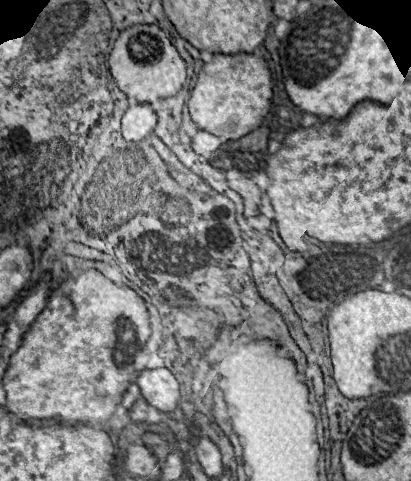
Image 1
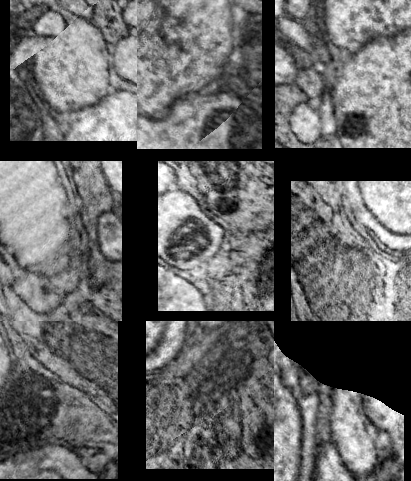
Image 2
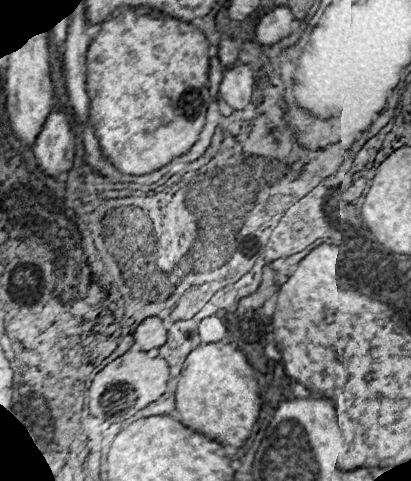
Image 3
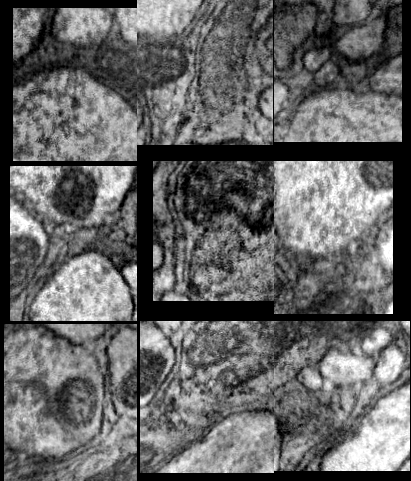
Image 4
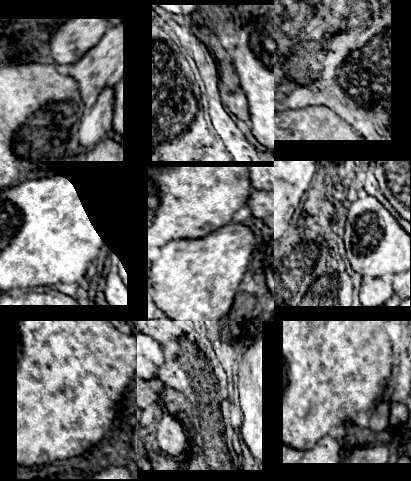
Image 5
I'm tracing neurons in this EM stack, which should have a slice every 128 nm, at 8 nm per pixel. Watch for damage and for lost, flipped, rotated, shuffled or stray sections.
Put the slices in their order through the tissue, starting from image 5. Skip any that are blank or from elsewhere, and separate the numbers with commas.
5, 4, 2, 3, 1

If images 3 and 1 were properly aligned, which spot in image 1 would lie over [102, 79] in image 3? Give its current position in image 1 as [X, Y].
[25, 361]

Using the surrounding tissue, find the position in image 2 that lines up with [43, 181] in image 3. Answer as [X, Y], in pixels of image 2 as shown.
[226, 353]

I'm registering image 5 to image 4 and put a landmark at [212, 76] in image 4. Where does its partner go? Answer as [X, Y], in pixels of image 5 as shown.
[194, 342]

